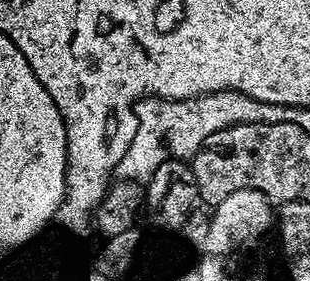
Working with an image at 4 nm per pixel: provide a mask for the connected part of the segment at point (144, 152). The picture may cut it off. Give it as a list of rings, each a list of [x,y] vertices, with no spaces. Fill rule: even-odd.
[[[215,91],[197,99],[148,98],[138,108],[139,128],[117,168],[124,180],[147,181],[167,159],[190,160],[213,133],[242,123],[283,123],[283,107],[251,99],[239,91]]]

